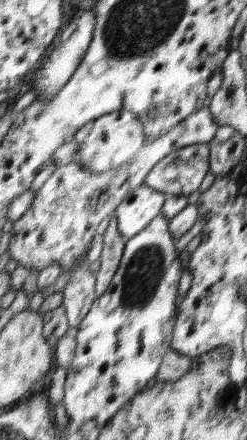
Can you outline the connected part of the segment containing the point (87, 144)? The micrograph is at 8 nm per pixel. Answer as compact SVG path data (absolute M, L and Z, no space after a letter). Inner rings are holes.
M116 110L93 121L89 134L79 143L79 150L72 162L81 163L93 175L107 173L107 170L129 163L141 151L145 140L144 125L136 114L128 110Z

